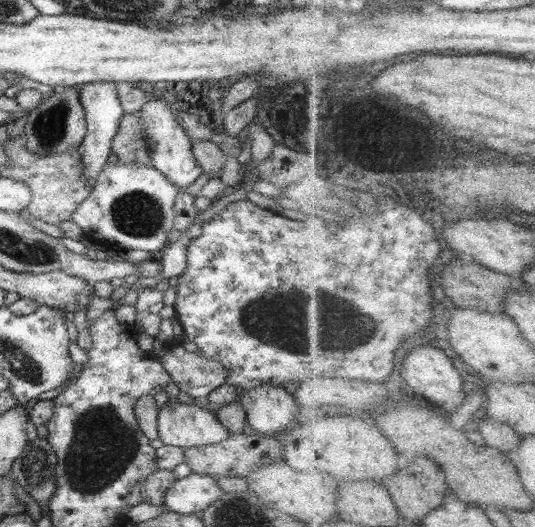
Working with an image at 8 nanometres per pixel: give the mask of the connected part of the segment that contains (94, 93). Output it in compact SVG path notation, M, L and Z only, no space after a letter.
M90 82L78 88L79 100L85 111L85 121L87 123L87 132L82 140L82 162L84 162L84 171L87 181L96 185L97 176L104 164L112 157L112 139L120 125L120 117L124 115L119 91L116 88L117 82Z

